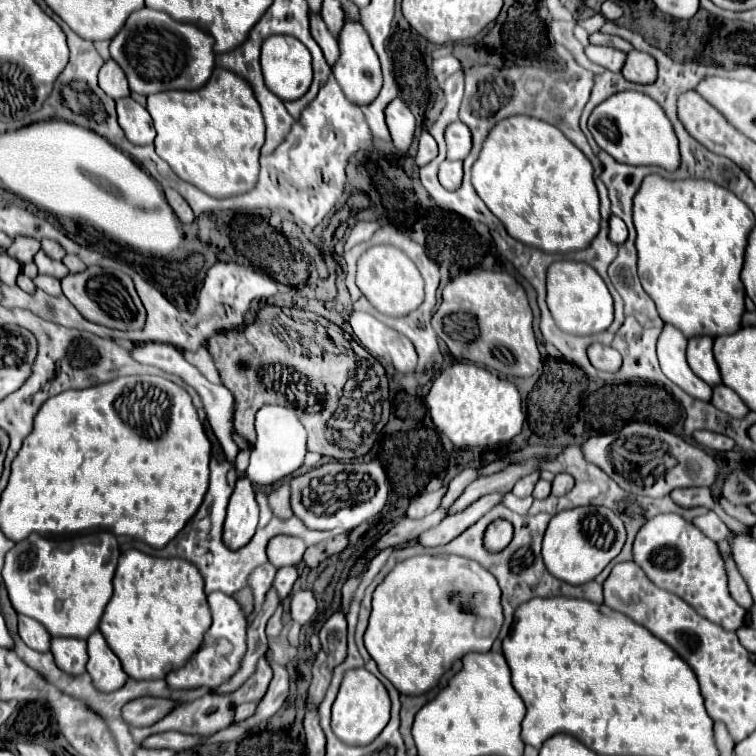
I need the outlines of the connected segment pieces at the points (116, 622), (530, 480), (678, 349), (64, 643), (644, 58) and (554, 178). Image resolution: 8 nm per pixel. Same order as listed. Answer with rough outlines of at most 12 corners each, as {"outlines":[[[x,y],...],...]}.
{"outlines":[[[127,550],[99,630],[135,680],[211,626],[201,572]],[[539,472],[523,476],[515,484],[513,494],[525,498],[533,492]],[[665,324],[657,356],[665,376],[699,400],[711,400],[711,386],[685,360],[687,338]],[[53,638],[57,666],[69,674],[85,672],[87,642]],[[629,50],[621,74],[637,84],[657,80],[651,54]],[[525,114],[471,168],[507,234],[549,254],[599,232],[593,166]]]}

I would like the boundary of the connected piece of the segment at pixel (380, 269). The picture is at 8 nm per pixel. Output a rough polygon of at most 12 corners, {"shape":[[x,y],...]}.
{"shape":[[371,246],[357,286],[385,316],[423,302],[417,266],[395,246]]}

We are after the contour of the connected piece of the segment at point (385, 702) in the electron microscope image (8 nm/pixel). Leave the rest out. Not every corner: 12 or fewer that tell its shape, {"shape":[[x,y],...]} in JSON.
{"shape":[[347,670],[331,728],[347,744],[373,742],[391,700],[377,676]]}

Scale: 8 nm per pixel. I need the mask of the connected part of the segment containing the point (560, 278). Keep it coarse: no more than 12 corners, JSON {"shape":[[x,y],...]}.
{"shape":[[563,260],[547,270],[547,306],[569,334],[613,322],[597,270]]}

